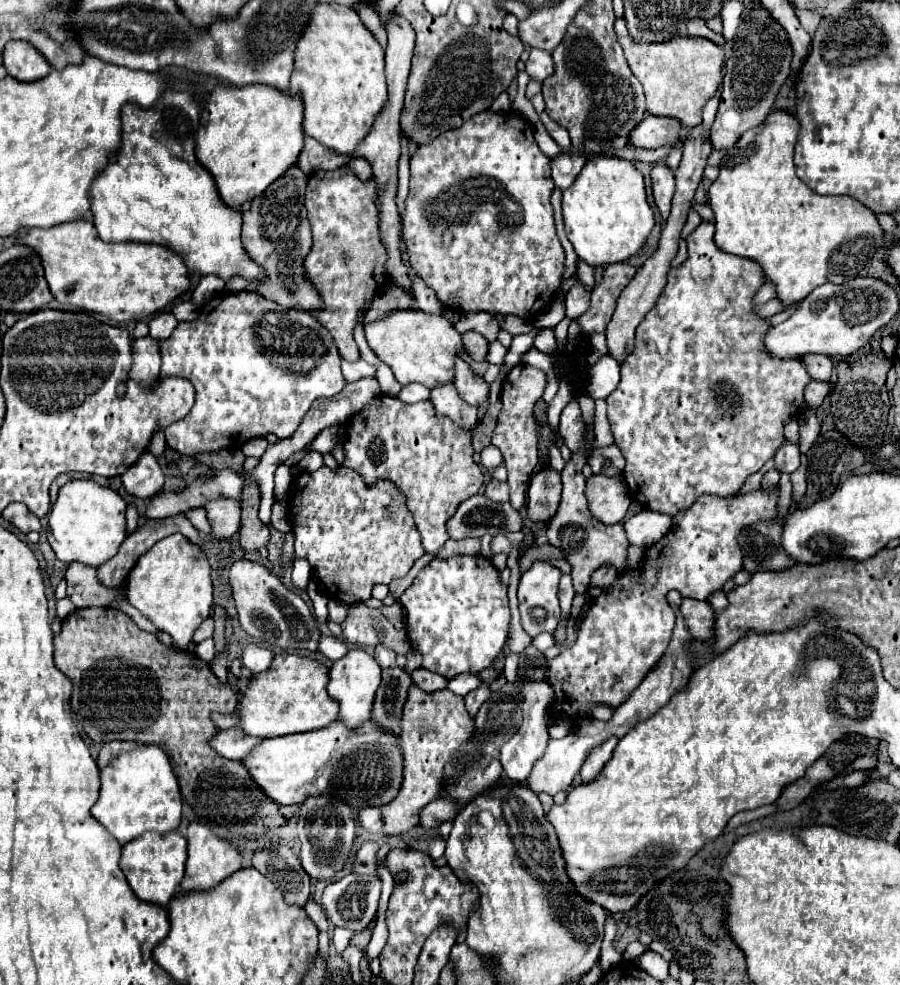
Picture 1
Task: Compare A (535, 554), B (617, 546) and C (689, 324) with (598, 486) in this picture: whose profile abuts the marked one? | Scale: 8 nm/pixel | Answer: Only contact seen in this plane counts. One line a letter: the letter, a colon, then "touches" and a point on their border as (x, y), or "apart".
A: apart
B: touches (591, 513)
C: touches (626, 487)

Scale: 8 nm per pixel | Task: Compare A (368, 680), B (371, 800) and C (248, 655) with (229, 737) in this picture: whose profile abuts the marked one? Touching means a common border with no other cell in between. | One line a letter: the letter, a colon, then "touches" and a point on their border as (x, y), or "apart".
A: apart
B: touches (250, 750)
C: apart

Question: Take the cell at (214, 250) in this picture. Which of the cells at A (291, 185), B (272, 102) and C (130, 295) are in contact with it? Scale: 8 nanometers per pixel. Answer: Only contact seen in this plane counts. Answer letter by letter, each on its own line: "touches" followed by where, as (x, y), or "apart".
A: touches (249, 258)
B: touches (205, 168)
C: touches (142, 242)

